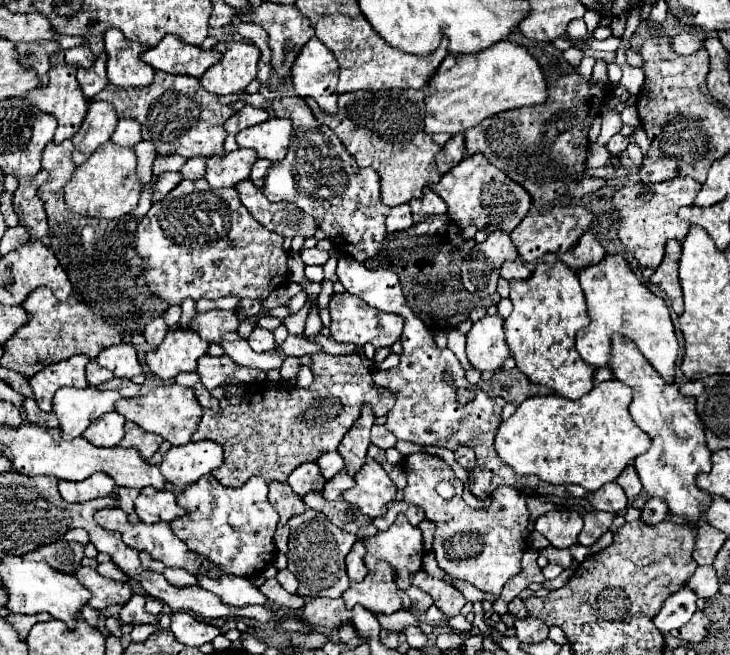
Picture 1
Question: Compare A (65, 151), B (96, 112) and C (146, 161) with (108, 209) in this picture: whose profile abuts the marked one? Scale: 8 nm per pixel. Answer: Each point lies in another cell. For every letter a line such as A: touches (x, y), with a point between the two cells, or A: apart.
A: touches (70, 178)
B: touches (93, 152)
C: touches (136, 169)

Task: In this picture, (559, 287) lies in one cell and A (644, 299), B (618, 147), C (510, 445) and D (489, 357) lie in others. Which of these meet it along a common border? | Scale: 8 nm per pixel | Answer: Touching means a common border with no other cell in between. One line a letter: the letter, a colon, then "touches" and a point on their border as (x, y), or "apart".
A: touches (584, 326)
B: apart
C: touches (572, 398)
D: touches (505, 337)

